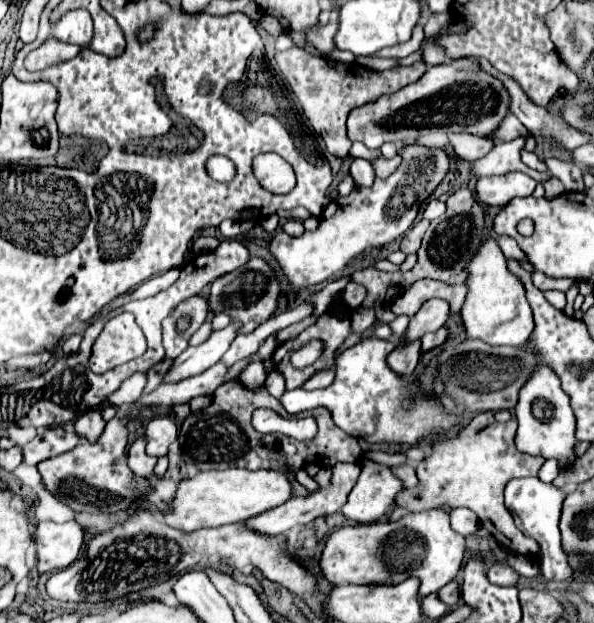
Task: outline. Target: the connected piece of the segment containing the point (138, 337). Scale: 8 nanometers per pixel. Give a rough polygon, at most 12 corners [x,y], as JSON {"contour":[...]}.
{"contour":[[131,312],[111,318],[93,344],[89,369],[113,370],[145,352]]}

